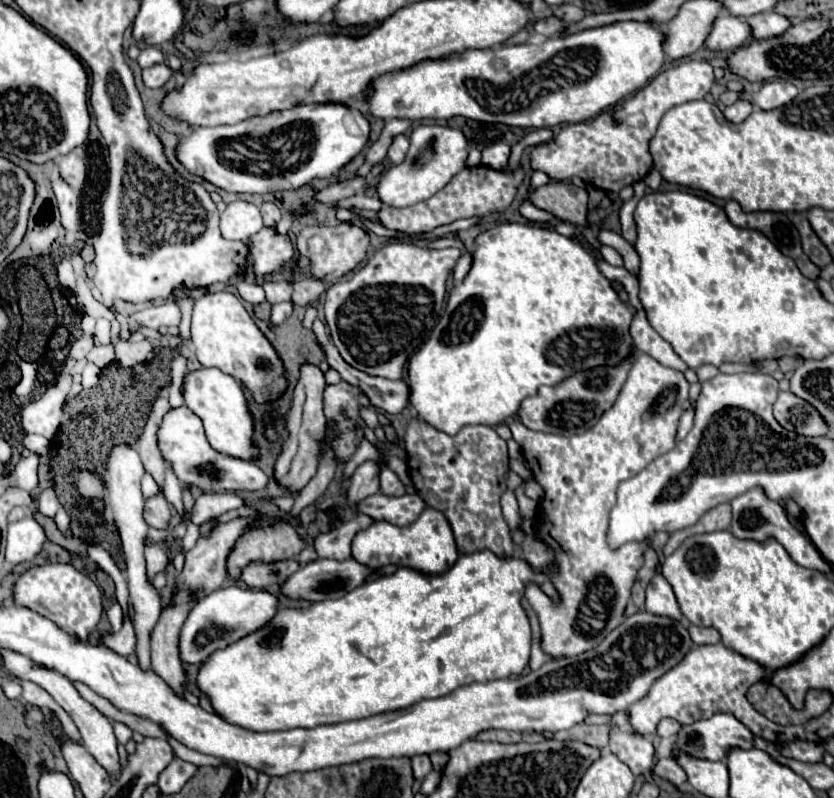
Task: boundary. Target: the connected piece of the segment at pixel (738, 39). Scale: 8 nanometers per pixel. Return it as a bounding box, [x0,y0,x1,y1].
[705,14,751,52]

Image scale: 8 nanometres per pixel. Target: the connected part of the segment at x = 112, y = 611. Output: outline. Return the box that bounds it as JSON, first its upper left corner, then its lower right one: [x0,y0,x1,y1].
[107,602,123,632]

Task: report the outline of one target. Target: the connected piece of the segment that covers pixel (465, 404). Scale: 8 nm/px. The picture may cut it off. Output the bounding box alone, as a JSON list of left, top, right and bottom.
[409,224,635,434]

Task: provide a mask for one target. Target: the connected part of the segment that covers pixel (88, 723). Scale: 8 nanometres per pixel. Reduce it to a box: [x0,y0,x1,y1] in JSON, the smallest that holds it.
[1,650,121,780]

